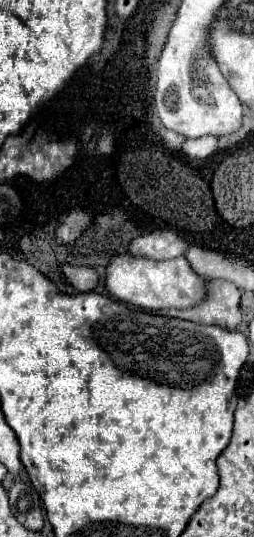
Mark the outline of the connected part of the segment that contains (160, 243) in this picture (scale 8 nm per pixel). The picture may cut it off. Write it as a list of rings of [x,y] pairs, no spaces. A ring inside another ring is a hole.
[[[164,228],[148,232],[148,235],[142,235],[142,237],[136,237],[128,245],[128,251],[132,255],[142,255],[150,259],[174,259],[174,257],[186,255],[188,245],[190,243],[182,239],[176,231]]]

